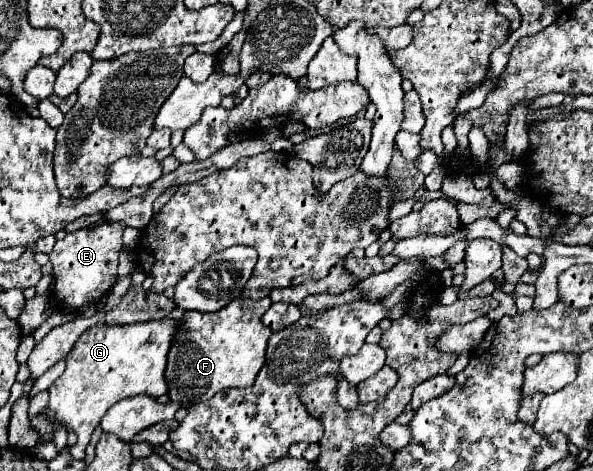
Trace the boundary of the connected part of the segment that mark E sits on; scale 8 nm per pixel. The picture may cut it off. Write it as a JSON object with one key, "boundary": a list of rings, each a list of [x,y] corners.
{"boundary":[[[101,221],[93,229],[79,229],[59,239],[49,253],[53,265],[53,297],[59,305],[79,311],[83,305],[97,303],[117,283],[119,253],[125,247],[121,241],[125,223]]]}

